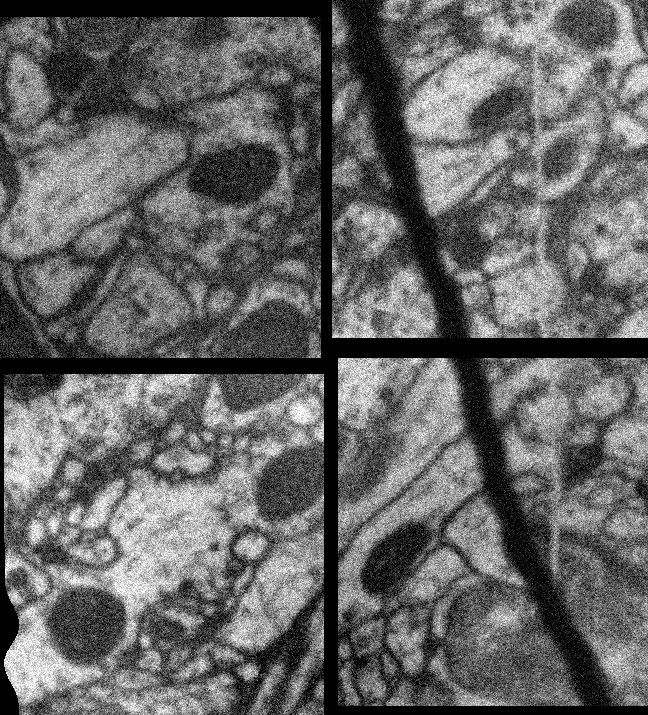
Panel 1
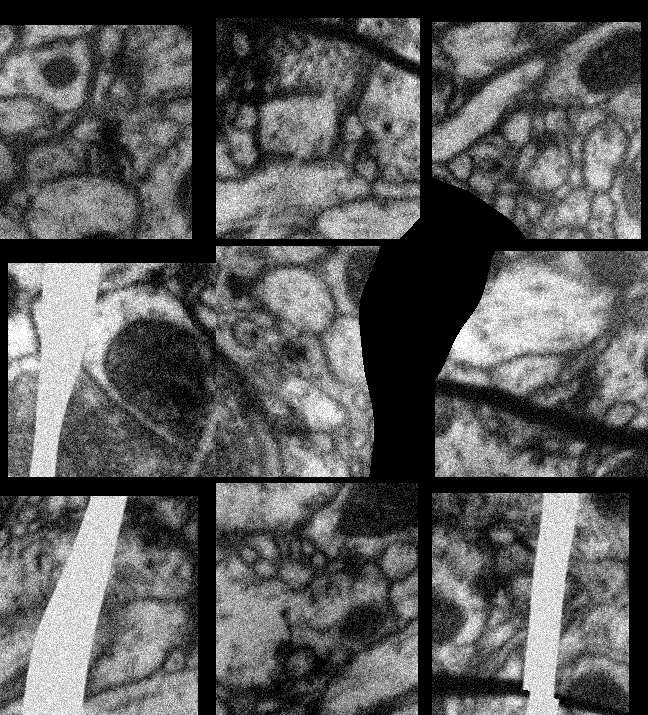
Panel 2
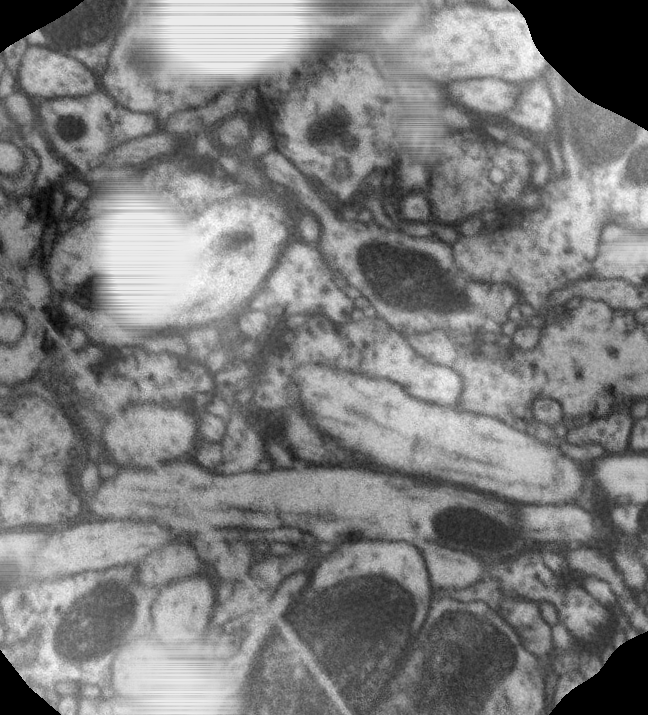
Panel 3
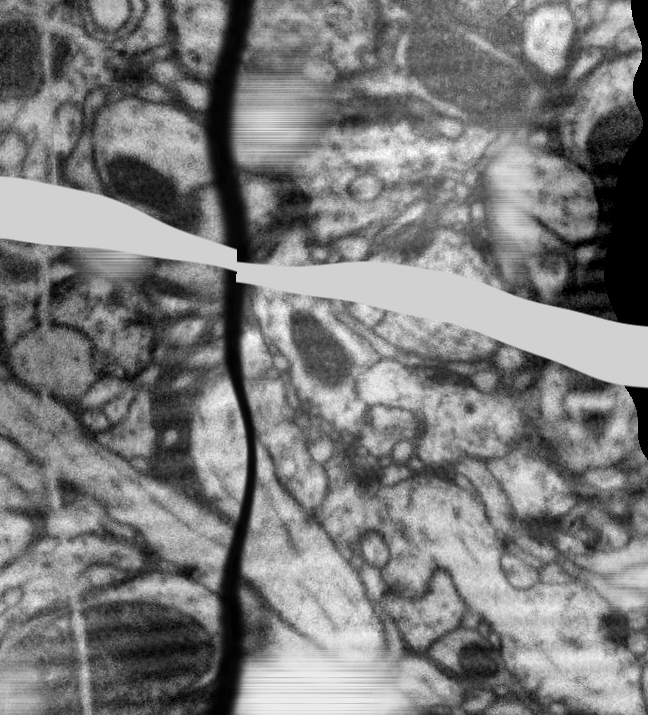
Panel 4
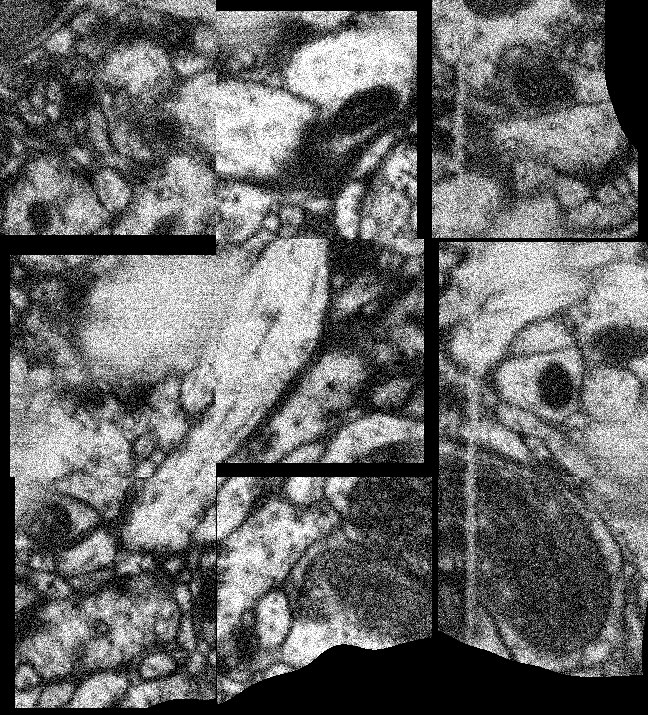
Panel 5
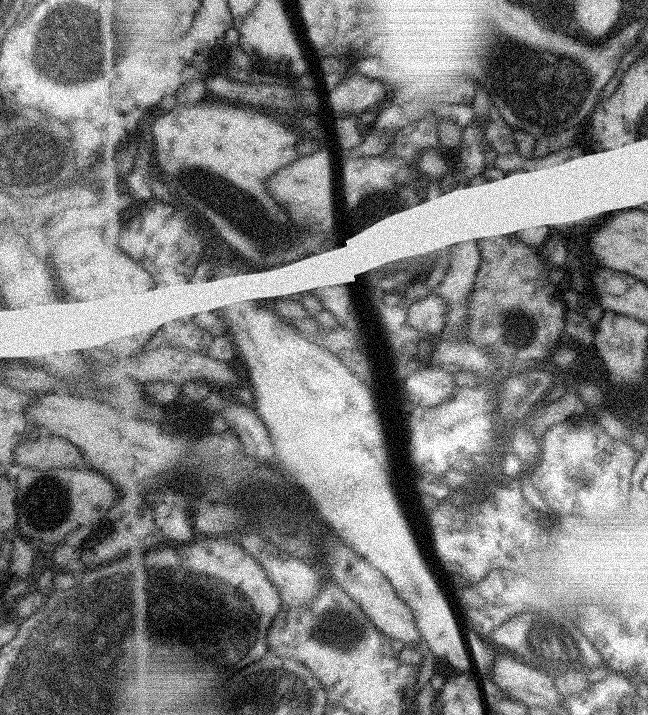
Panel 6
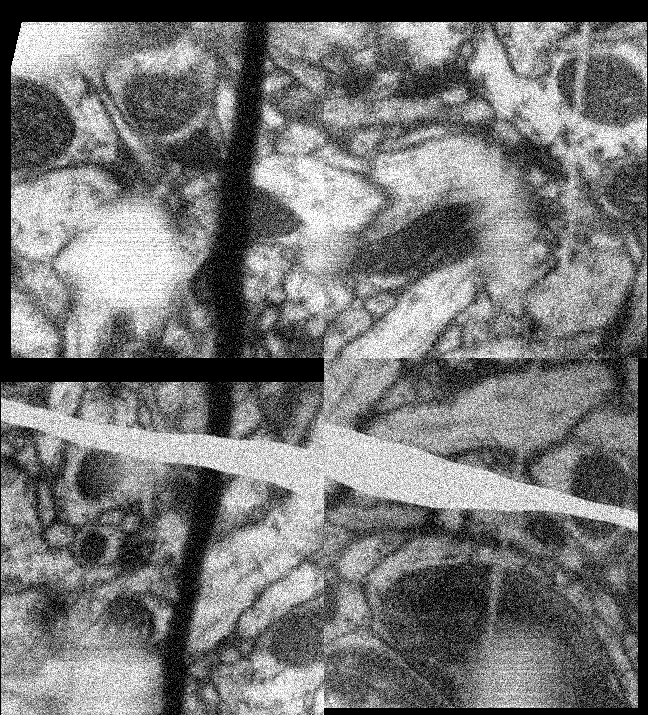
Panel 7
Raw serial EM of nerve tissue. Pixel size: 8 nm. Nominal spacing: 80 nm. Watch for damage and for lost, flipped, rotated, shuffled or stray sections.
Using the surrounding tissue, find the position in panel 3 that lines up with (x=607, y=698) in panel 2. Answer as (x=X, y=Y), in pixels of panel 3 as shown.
(x=212, y=250)

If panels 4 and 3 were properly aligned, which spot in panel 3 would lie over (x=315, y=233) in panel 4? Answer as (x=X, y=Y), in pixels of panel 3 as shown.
(x=338, y=199)

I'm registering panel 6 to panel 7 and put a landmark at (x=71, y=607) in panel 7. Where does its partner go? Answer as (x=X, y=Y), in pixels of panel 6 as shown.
(x=604, y=622)

